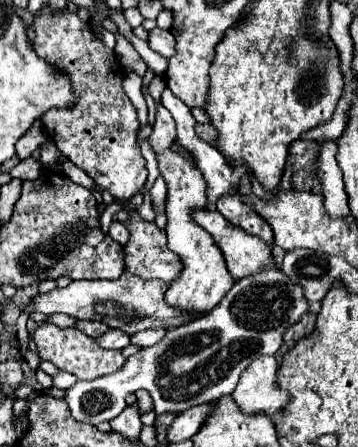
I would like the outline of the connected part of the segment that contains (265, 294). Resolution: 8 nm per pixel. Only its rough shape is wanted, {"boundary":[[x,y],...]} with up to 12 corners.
{"boundary":[[278,267],[236,281],[124,369],[66,391],[72,417],[112,421],[126,395],[156,415],[236,389],[308,307]]}

